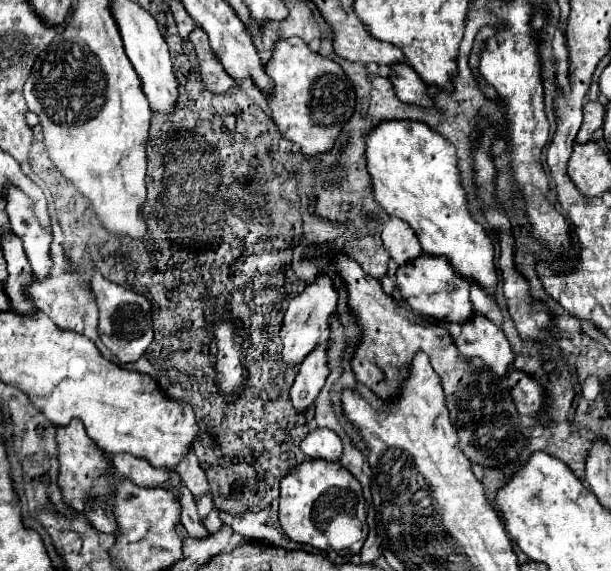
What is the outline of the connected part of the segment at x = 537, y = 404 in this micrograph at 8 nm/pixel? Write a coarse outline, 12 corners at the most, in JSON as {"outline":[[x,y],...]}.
{"outline":[[509,368],[507,388],[521,416],[543,408],[541,386]]}

